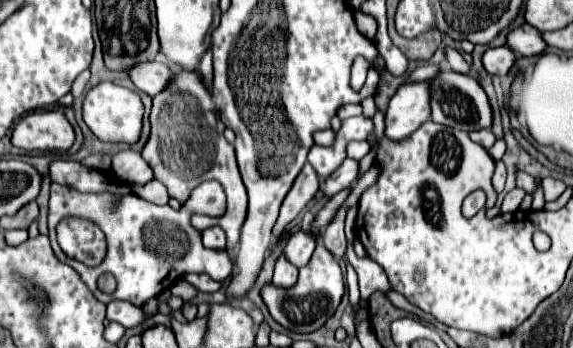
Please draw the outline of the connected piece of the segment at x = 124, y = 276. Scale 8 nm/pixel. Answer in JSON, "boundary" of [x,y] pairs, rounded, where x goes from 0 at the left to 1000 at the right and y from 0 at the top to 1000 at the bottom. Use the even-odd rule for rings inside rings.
{"boundary":[[[91,526],[87,537],[84,675],[87,675],[94,733],[108,756],[122,761],[140,790],[140,802],[154,819],[164,853],[178,871],[213,859],[244,882],[258,859],[300,825],[311,807],[311,796],[321,796],[325,784],[360,784],[373,807],[398,802],[405,784],[405,750],[398,727],[360,716],[353,704],[349,664],[342,664],[332,647],[332,624],[335,624],[335,606],[328,601],[328,589],[318,589],[311,606],[304,606],[297,589],[286,589],[286,595],[262,589],[258,578],[230,555],[216,560],[213,583],[202,583],[202,566],[192,555],[136,555],[133,543],[101,532],[101,526]],[[122,612],[171,641],[171,652],[185,670],[188,733],[178,750],[178,761],[164,773],[150,773],[150,761],[136,761],[136,750],[122,750],[122,739],[115,739],[108,716],[101,716],[101,693],[94,693],[94,647],[101,647],[101,635],[108,624],[119,624]],[[178,784],[195,784],[206,807],[206,830],[195,848],[185,848],[168,825],[168,802]]]}

